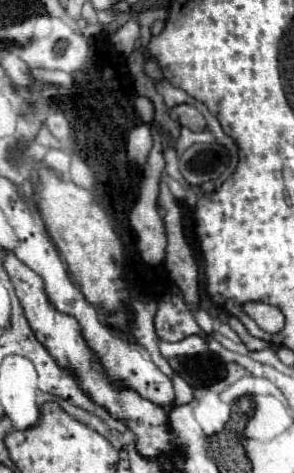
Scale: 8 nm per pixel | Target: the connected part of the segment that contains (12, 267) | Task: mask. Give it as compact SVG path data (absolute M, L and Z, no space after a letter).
M5 251L3 269L7 271L7 275L15 287L19 303L21 303L25 317L27 317L29 325L33 327L33 333L37 335L37 339L41 339L41 343L45 343L45 347L49 351L53 351L53 355L57 355L57 359L61 359L61 365L73 367L77 371L79 379L81 379L81 387L85 387L85 391L89 391L89 395L93 395L95 403L105 407L117 419L123 419L133 429L133 433L137 437L137 451L141 451L141 455L147 455L147 457L157 457L165 451L171 451L171 431L165 423L167 411L171 407L157 407L157 405L149 403L147 399L133 395L133 391L125 391L125 389L119 391L117 385L113 385L111 381L105 379L101 365L97 363L97 359L93 357L93 353L89 351L89 347L85 345L85 341L81 337L81 329L79 329L77 321L69 315L57 313L55 309L51 309L51 305L43 293L41 277L37 273L33 273L29 267L25 267L11 251Z

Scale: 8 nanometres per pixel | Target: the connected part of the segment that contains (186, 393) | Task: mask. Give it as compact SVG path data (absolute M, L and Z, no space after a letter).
M173 373L171 379L173 379L175 395L177 395L177 403L175 403L175 405L183 405L183 403L193 401L193 393L191 393L191 387L187 385L187 381L185 381L179 373Z

